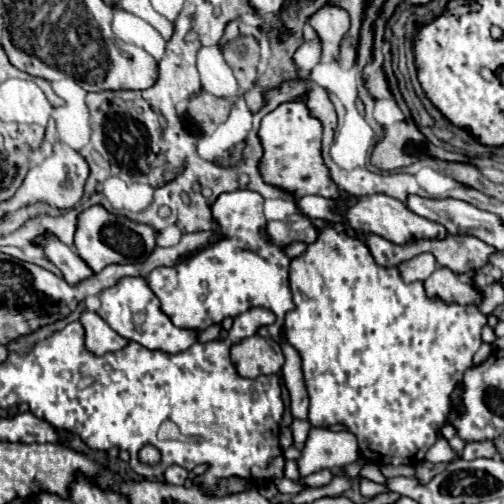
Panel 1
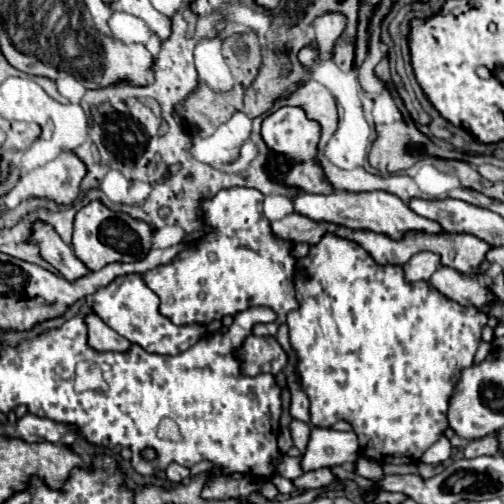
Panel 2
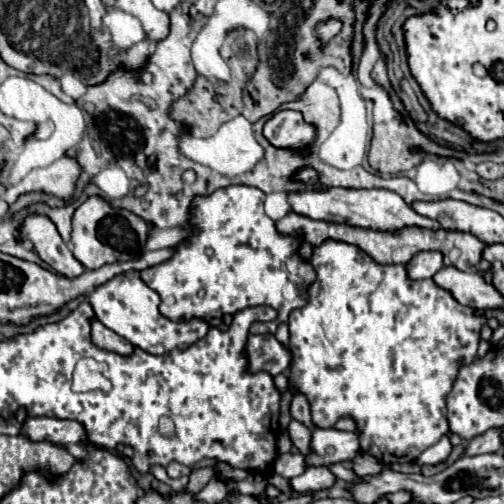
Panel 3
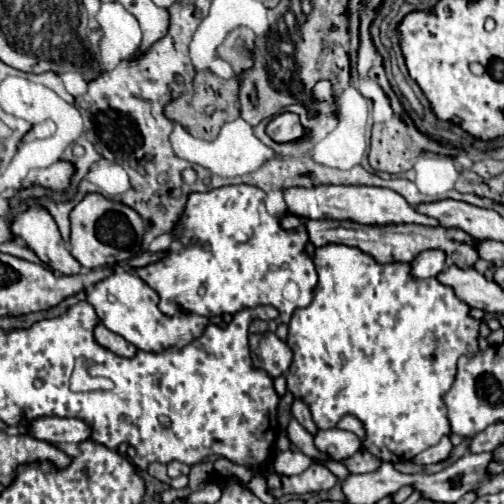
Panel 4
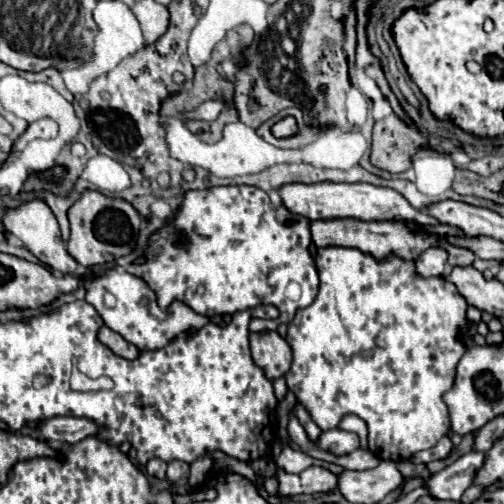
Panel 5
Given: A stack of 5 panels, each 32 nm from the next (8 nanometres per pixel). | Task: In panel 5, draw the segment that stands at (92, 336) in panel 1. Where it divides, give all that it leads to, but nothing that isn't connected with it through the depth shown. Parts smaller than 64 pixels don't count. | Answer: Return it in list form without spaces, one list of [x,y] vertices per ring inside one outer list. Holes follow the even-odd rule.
[[[102,326],[102,328],[100,328],[98,340],[100,340],[104,346],[108,346],[114,354],[118,354],[118,356],[122,356],[122,358],[134,360],[134,358],[140,354],[140,350],[138,350],[134,344],[126,342],[120,334],[112,332],[108,326]]]

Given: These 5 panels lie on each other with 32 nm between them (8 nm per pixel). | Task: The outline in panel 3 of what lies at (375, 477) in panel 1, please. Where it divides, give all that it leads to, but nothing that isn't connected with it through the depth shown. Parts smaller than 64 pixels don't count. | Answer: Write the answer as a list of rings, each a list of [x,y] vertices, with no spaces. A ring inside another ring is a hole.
[[[360,452],[360,454],[352,460],[352,470],[354,470],[358,476],[374,476],[374,474],[380,474],[382,464],[380,464],[376,458]]]

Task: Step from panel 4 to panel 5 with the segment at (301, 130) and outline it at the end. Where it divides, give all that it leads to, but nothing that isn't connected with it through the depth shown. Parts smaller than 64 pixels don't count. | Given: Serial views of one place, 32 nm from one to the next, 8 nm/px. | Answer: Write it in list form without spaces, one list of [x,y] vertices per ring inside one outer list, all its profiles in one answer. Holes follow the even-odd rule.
[[[284,116],[284,118],[280,118],[280,120],[272,126],[272,134],[278,136],[278,138],[290,138],[290,136],[296,136],[296,134],[298,134],[296,118],[294,118],[294,116]]]

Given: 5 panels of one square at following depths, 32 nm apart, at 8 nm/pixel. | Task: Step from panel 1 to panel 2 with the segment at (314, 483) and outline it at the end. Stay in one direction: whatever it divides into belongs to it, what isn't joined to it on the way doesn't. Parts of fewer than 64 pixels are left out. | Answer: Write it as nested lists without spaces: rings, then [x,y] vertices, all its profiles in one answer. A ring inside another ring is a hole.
[[[320,468],[320,470],[314,470],[314,472],[302,474],[300,478],[294,480],[294,484],[296,484],[300,490],[306,490],[306,488],[324,488],[324,486],[328,486],[332,480],[334,480],[332,470],[330,470],[330,468]]]

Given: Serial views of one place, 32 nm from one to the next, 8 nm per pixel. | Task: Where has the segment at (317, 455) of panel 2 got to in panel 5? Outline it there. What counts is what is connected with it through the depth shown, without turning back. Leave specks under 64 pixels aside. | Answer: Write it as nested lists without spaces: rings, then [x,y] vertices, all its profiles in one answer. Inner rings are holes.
[[[340,428],[322,432],[320,440],[316,444],[318,444],[320,450],[332,452],[334,456],[346,456],[346,454],[360,448],[358,436],[354,432],[346,432],[346,430],[340,430]]]

